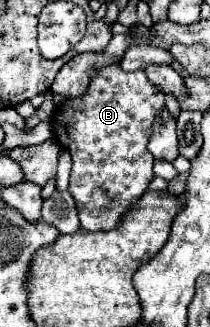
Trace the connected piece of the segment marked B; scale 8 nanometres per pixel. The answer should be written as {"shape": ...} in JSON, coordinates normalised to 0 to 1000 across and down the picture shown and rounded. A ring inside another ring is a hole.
{"shape":[[[510,199],[471,211],[471,229],[424,254],[424,272],[395,297],[319,303],[290,327],[271,327],[252,352],[262,419],[290,450],[338,462],[348,480],[348,529],[329,547],[329,584],[367,615],[367,645],[386,670],[386,694],[414,706],[510,706],[557,694],[567,664],[700,584],[729,554],[729,498],[738,480],[700,462],[700,437],[719,419],[719,388],[757,358],[757,339],[786,321],[786,291],[719,260],[681,217],[586,217],[567,199]]]}

